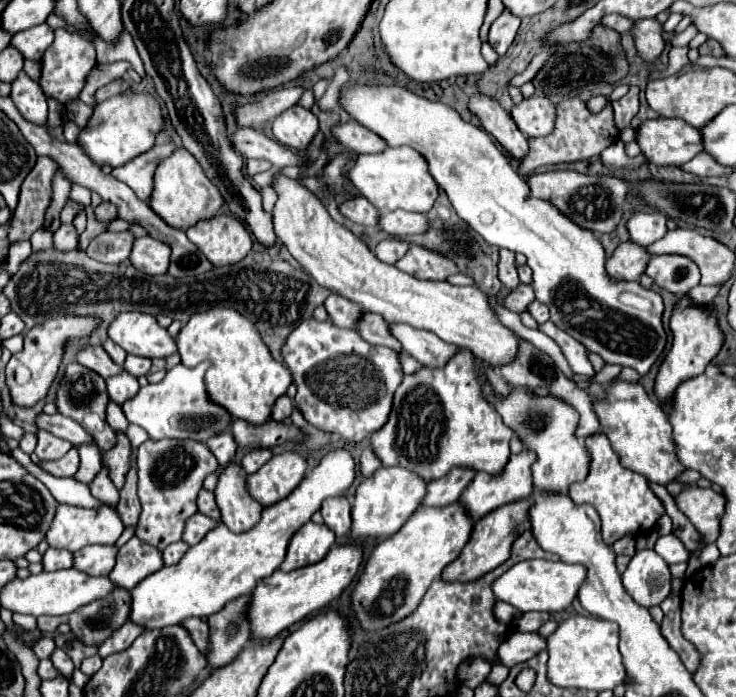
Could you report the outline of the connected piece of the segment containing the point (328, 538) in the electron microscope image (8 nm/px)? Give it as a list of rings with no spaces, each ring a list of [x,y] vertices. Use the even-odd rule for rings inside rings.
[[[308,521],[292,537],[292,541],[288,545],[286,559],[282,561],[280,569],[288,573],[294,569],[312,565],[316,561],[322,561],[334,541],[336,541],[334,531],[330,531],[326,525],[316,525],[316,523]]]

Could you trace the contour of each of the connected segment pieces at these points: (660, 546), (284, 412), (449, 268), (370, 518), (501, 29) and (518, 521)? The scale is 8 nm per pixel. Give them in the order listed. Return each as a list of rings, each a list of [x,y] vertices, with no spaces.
[[[670,533],[670,535],[664,535],[664,537],[658,537],[654,551],[656,551],[668,565],[684,563],[684,561],[688,561],[688,557],[690,557],[690,553],[686,553],[686,549],[682,549],[682,543],[680,543],[678,537],[674,537],[672,533]]]
[[[288,395],[280,397],[274,405],[274,413],[272,413],[272,419],[276,421],[286,421],[288,417],[292,415],[292,399]]]
[[[416,245],[408,249],[406,257],[402,257],[402,261],[398,261],[396,267],[416,279],[428,281],[442,281],[448,275],[458,273],[452,261],[446,261],[446,257],[442,257],[440,253],[430,253],[430,249],[422,249]]]
[[[380,467],[374,475],[366,477],[356,489],[352,505],[352,537],[382,539],[394,535],[406,523],[406,519],[420,507],[426,495],[426,485],[428,483],[414,471],[402,467]]]
[[[508,9],[502,11],[502,15],[492,23],[490,27],[490,35],[488,35],[488,41],[490,45],[494,47],[494,51],[498,55],[504,55],[510,47],[510,43],[514,41],[516,37],[516,31],[520,27],[520,19],[516,15],[512,15]]]
[[[526,497],[522,501],[512,501],[510,505],[502,505],[502,509],[494,509],[494,513],[482,517],[482,521],[476,521],[470,541],[462,549],[460,557],[444,569],[442,579],[472,581],[472,579],[478,579],[478,577],[490,573],[494,567],[502,565],[510,557],[512,543],[518,539],[518,535],[522,535],[524,531],[530,531],[530,505],[534,505],[534,501],[530,497]]]

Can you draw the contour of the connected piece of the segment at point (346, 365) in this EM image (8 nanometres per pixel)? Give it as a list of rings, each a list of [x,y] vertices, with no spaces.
[[[302,321],[282,347],[284,365],[296,385],[294,403],[308,423],[326,433],[336,433],[348,443],[360,443],[378,431],[392,409],[392,395],[402,383],[396,351],[366,343],[354,329],[336,327],[332,321]]]

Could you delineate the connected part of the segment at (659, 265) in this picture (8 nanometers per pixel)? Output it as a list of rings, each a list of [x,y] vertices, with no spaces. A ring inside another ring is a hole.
[[[658,255],[648,261],[644,271],[658,287],[668,289],[676,295],[688,293],[692,287],[698,285],[700,273],[698,267],[688,257],[678,255]]]

